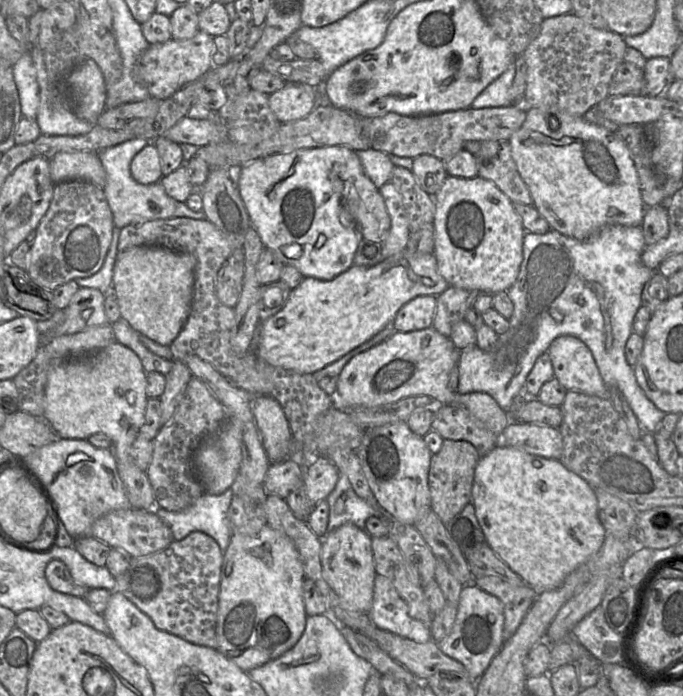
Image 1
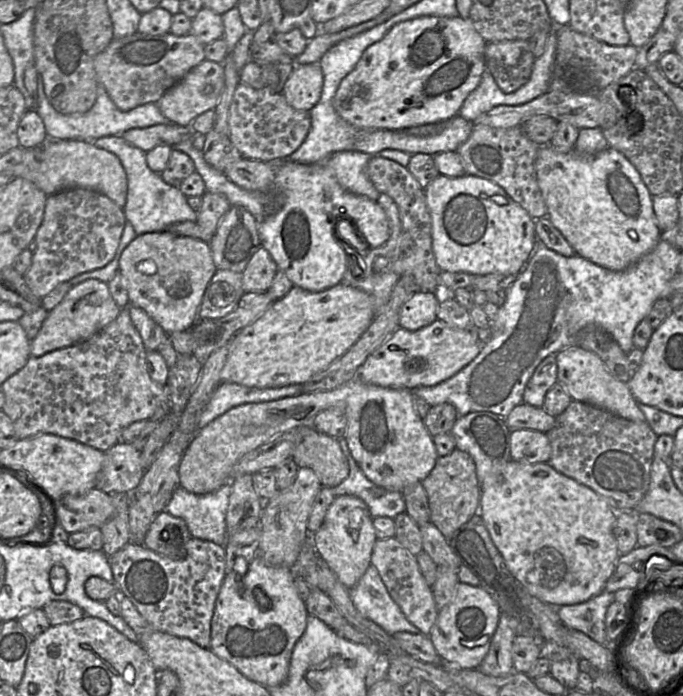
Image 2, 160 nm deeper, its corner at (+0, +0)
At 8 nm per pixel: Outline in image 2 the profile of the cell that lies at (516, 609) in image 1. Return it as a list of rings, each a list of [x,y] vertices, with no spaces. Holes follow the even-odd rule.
[[[500,610],[499,622],[489,650],[476,669],[494,677],[506,676],[513,672],[511,649],[514,637],[514,620]]]

